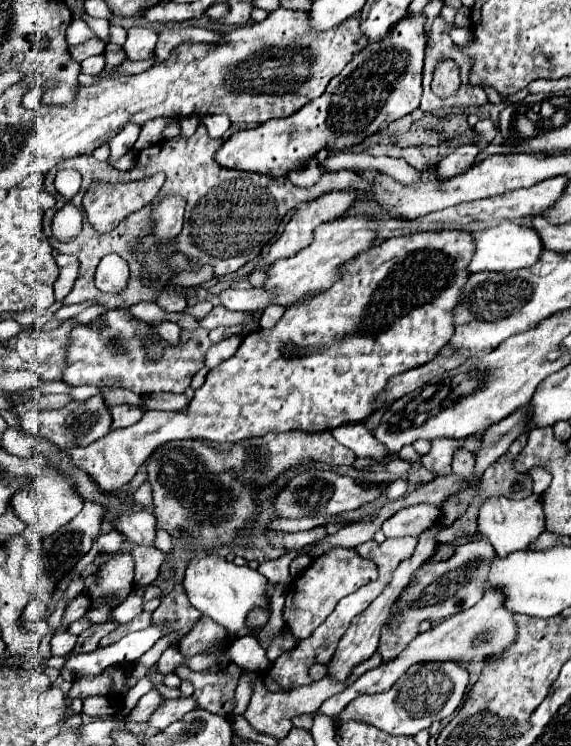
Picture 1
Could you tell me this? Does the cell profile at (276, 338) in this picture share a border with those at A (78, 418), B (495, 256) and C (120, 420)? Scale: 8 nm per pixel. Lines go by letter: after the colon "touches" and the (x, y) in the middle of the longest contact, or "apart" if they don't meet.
A: touches (87, 444)
B: touches (471, 254)
C: touches (131, 424)

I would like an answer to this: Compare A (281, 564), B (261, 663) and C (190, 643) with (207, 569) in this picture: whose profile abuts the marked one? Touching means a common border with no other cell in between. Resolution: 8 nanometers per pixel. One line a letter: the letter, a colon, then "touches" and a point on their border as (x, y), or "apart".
A: touches (265, 577)
B: touches (243, 636)
C: touches (218, 624)

